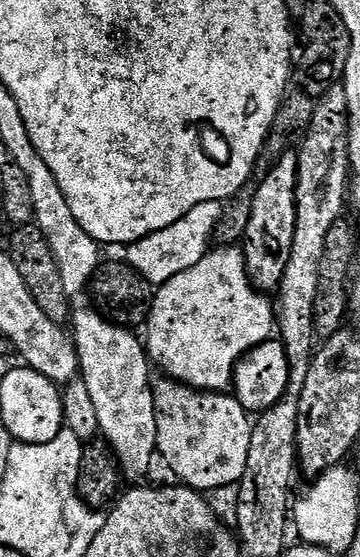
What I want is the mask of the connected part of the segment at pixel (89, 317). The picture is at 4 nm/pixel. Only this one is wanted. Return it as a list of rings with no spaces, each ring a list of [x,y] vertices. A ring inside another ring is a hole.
[[[74,313],[71,334],[81,359],[83,381],[99,412],[100,433],[112,446],[126,479],[141,478],[158,457],[157,417],[154,387],[149,384],[150,351],[132,329],[104,318],[101,314]]]

